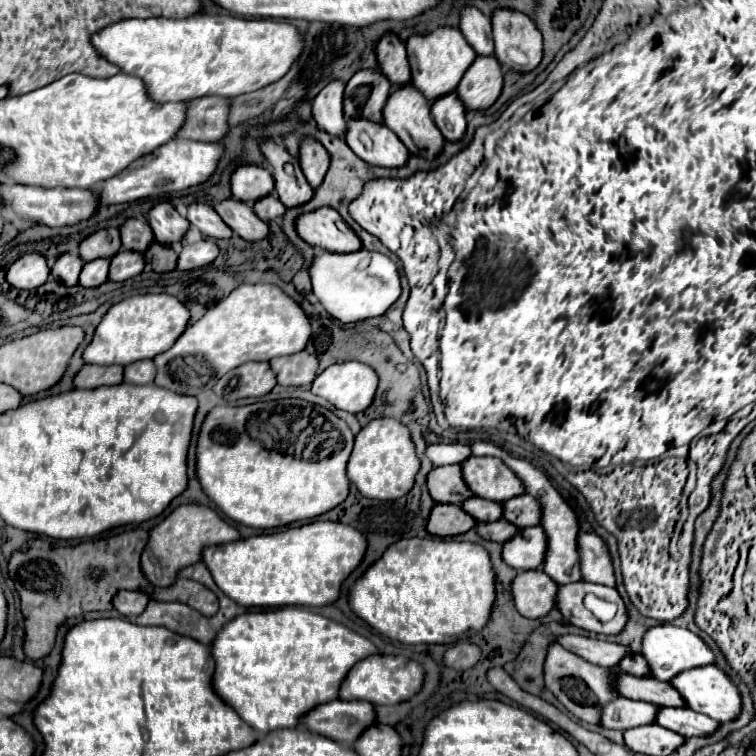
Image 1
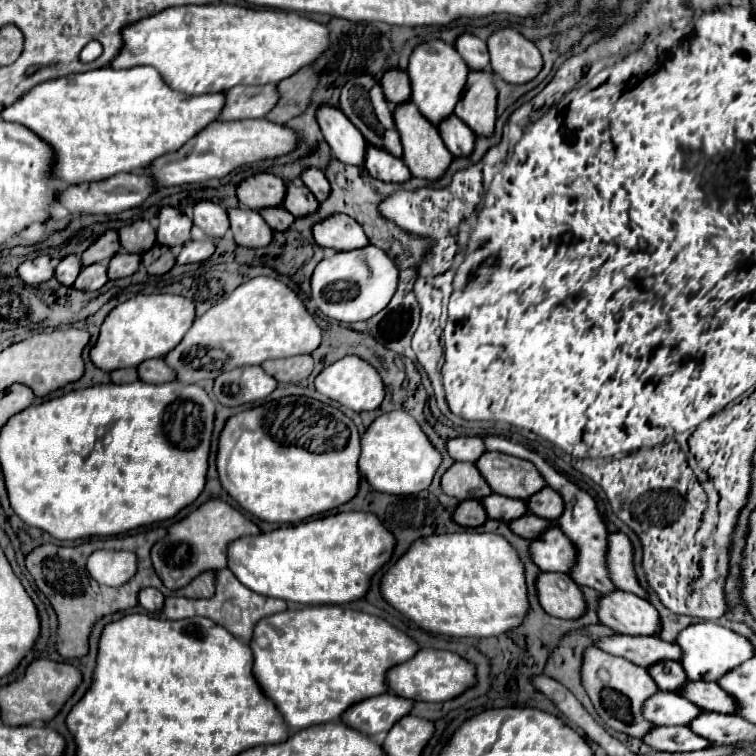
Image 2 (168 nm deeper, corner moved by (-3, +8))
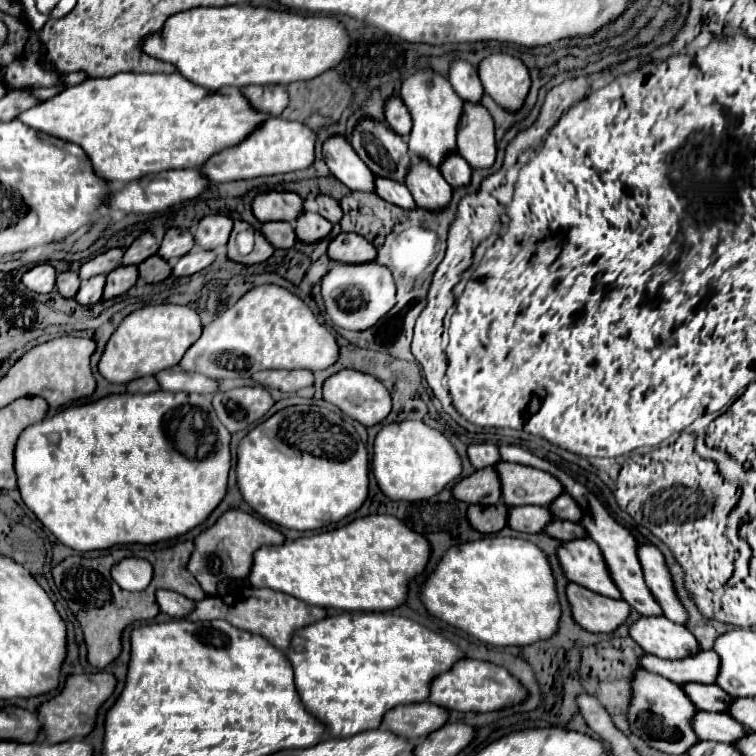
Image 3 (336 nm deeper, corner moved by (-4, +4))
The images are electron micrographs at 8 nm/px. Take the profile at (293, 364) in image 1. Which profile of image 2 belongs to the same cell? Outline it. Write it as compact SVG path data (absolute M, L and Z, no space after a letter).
M301 354L301 356L279 358L279 360L267 360L267 362L263 362L263 368L279 382L297 384L311 374L313 358L311 358L311 354Z

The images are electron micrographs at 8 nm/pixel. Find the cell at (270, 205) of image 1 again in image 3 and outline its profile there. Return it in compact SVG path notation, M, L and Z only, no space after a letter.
M266 222L260 232L274 248L288 250L296 244L296 234L294 234L292 222Z

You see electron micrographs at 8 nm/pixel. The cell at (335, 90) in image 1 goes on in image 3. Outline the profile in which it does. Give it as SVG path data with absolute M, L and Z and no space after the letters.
M332 136L324 142L322 154L330 174L336 176L352 192L376 192L374 176L358 158L352 144L344 136Z

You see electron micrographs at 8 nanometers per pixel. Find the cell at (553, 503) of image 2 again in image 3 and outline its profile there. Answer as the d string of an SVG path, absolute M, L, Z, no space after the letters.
M562 494L558 496L550 506L548 506L554 514L554 518L558 520L570 520L570 522L580 522L580 508L576 504L576 500L572 500L572 496Z

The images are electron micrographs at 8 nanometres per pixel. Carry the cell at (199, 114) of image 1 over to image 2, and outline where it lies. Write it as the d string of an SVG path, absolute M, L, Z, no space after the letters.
M275 84L233 86L225 92L225 106L217 120L263 118L277 102Z

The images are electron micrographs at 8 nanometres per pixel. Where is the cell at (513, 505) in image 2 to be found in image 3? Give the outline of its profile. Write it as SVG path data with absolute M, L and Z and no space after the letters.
M516 506L510 508L508 514L508 526L526 534L544 532L544 524L550 524L552 520L554 516L548 512L548 506Z

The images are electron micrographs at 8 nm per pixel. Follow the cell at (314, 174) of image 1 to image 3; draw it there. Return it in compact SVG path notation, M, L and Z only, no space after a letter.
M318 194L316 202L318 202L318 214L324 216L328 222L336 224L342 218L342 208L340 208L338 200L334 200L334 198L326 196L326 194Z

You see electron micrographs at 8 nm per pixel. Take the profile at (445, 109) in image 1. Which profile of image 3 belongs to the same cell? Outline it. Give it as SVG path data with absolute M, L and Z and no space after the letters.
M456 152L456 154L450 154L442 166L440 166L440 172L444 176L444 180L448 180L448 184L452 188L462 188L462 186L468 186L470 184L470 176L472 176L472 168L466 164L466 160L462 160L462 156Z

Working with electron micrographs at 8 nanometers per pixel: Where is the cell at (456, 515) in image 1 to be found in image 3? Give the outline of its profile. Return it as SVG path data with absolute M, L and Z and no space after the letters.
M470 506L468 508L470 524L482 534L496 534L504 526L508 526L508 506Z

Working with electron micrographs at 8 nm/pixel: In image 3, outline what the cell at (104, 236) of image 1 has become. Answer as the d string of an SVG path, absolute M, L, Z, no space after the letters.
M112 248L112 250L104 252L104 254L98 254L96 258L88 260L84 266L80 266L80 274L78 274L80 280L88 280L88 278L92 278L92 276L112 272L114 268L120 266L122 254L124 254L124 252L122 252L120 248Z

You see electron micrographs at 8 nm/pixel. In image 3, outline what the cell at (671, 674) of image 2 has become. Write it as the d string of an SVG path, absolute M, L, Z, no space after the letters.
M684 684L684 692L696 704L698 710L706 712L726 712L734 700L722 688L706 684Z

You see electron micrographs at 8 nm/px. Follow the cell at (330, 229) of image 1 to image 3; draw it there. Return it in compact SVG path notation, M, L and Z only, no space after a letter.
M340 234L330 242L328 258L342 264L366 264L376 260L376 248L358 234Z

